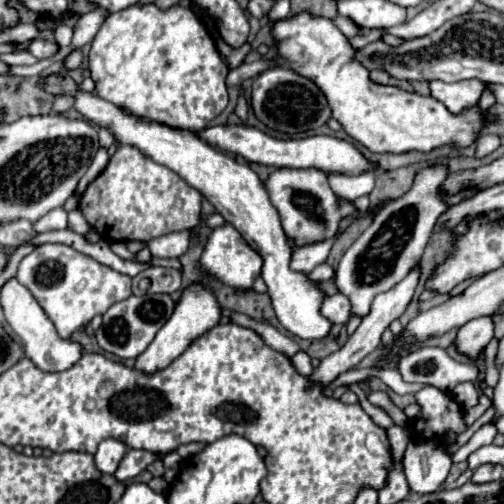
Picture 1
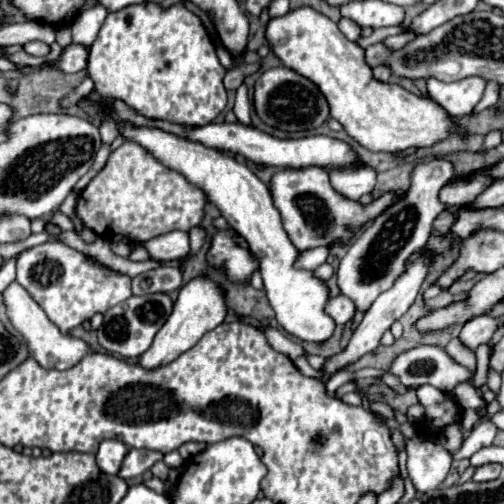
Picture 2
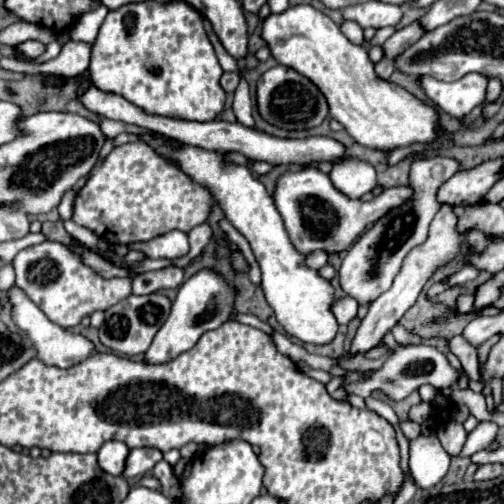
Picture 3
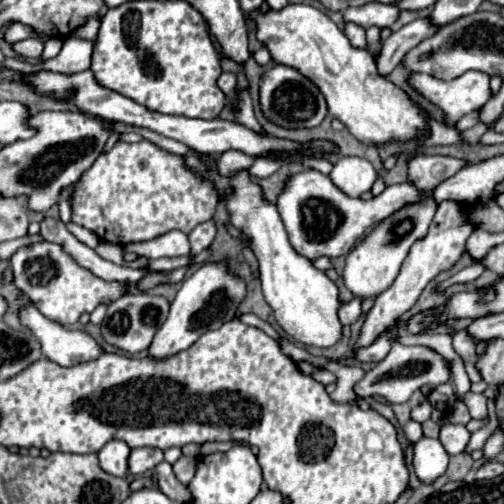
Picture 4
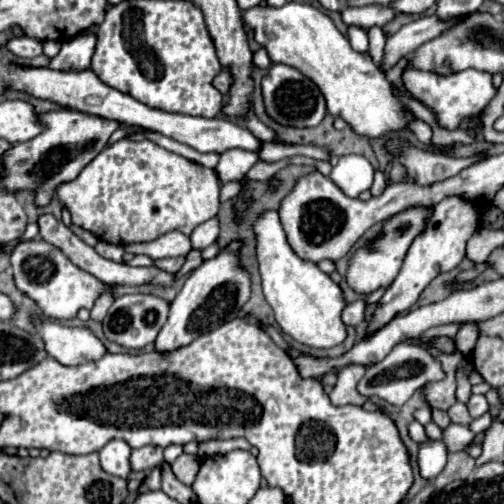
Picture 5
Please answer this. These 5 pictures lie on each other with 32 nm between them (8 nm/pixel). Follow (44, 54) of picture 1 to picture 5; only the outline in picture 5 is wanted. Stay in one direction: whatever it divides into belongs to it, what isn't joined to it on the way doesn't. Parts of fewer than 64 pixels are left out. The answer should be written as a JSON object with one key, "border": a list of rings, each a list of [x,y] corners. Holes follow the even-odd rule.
{"border":[[[26,36],[8,38],[6,48],[18,58],[34,58],[34,56],[42,54],[42,42],[34,40],[34,38],[26,38]]]}

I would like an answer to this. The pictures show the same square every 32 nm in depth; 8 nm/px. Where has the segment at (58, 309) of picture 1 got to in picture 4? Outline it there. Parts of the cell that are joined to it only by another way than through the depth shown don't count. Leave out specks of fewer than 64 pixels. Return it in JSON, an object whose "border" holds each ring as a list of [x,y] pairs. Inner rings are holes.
{"border":[[[34,242],[22,246],[12,258],[14,284],[40,308],[40,312],[60,324],[74,324],[82,312],[92,312],[100,302],[114,302],[122,296],[124,284],[104,282],[86,268],[78,266],[58,244]]]}

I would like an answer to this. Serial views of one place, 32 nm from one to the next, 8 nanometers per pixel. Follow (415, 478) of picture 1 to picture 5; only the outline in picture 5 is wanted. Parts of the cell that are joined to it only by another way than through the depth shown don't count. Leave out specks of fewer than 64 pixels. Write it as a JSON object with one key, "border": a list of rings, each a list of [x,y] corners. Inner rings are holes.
{"border":[[[432,440],[432,442],[420,444],[420,454],[418,454],[420,474],[424,478],[436,478],[446,464],[446,454],[448,454],[448,450],[442,440]]]}

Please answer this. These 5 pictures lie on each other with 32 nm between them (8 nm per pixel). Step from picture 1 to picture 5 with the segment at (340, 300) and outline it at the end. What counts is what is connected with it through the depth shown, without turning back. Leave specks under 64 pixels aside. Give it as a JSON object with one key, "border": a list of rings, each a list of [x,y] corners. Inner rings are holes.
{"border":[[[356,300],[356,302],[348,304],[342,312],[342,320],[346,326],[358,326],[364,318],[366,318],[366,302],[364,300]]]}

